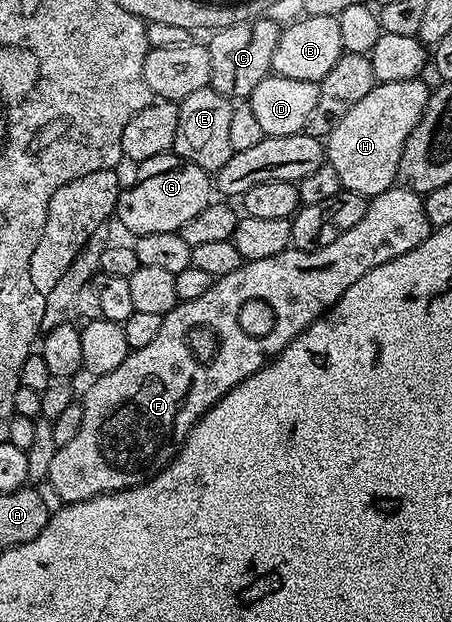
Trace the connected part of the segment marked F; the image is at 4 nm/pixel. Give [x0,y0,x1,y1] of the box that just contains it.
[46,185,433,504]

